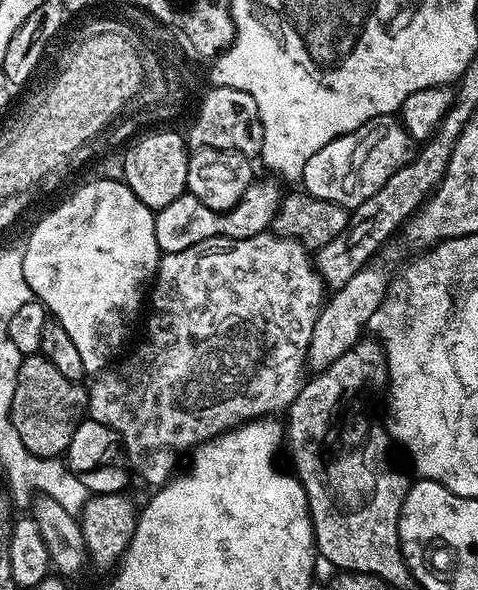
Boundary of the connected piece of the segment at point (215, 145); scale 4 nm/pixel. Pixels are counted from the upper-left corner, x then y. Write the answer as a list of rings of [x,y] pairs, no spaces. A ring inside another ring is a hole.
[[[215,86],[203,98],[199,106],[199,115],[191,126],[191,131],[186,131],[185,141],[188,147],[217,149],[243,154],[248,159],[254,159],[263,152],[263,129],[261,128],[261,112],[257,112],[257,104],[249,92],[238,90],[232,86]]]

